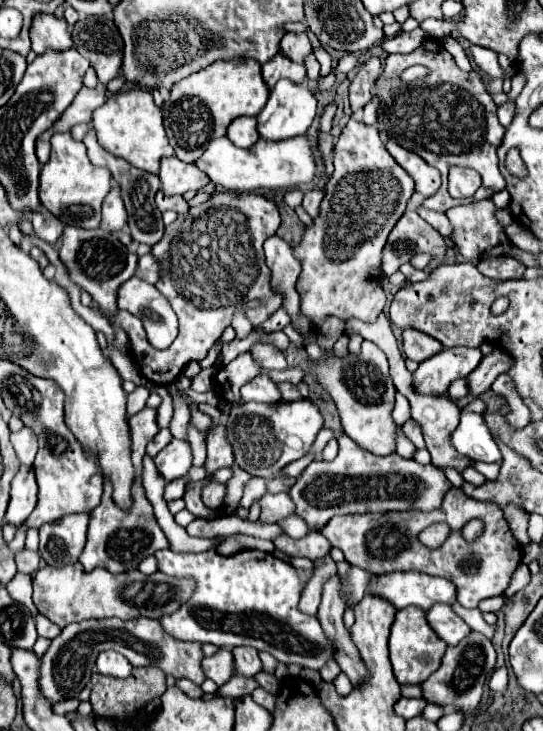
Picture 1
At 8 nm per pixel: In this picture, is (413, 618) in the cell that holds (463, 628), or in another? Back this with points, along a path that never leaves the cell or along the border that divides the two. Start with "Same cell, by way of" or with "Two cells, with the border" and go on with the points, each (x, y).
Two cells, with the border (426, 611), (429, 625), (448, 646)

